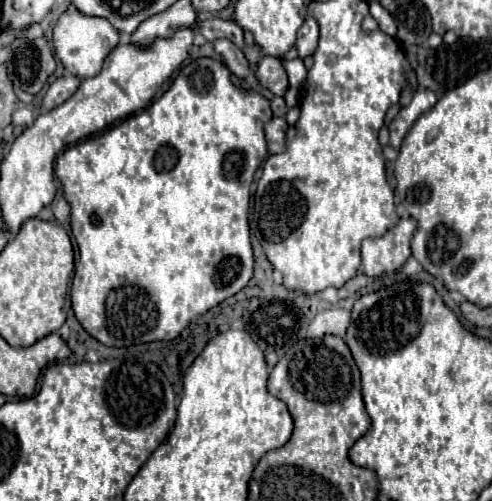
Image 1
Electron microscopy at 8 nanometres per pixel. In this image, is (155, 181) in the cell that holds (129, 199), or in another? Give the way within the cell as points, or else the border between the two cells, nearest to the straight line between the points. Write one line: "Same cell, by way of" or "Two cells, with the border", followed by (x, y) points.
Same cell, by way of (141, 189)

